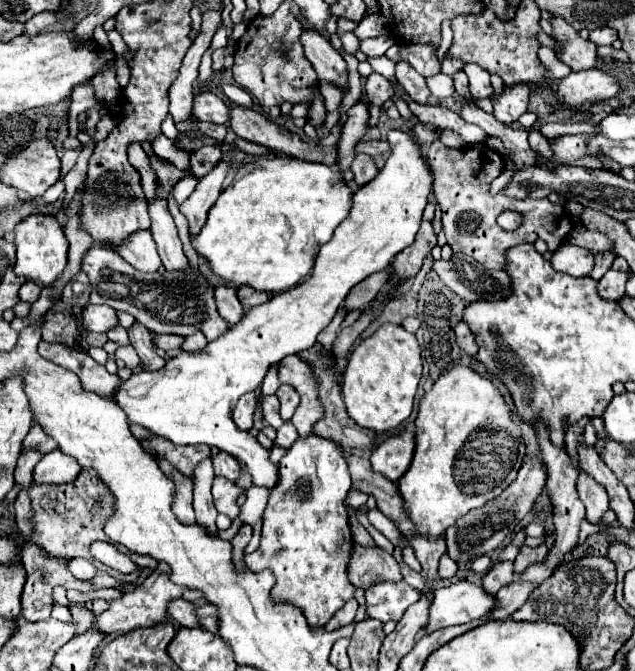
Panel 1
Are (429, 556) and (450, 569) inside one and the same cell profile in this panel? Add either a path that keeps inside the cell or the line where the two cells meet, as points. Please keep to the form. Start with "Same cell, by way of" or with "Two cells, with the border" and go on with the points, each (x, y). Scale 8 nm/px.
Two cells, with the border (439, 578), (437, 573), (439, 561), (440, 558), (445, 553), (447, 553)

